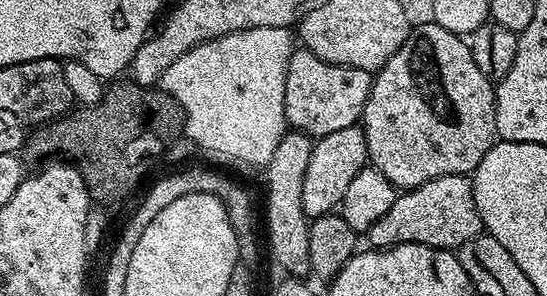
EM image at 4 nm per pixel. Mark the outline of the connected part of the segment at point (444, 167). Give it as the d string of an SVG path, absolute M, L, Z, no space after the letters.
M435 23L417 25L413 28L411 35L405 38L401 50L397 50L397 54L393 54L393 58L389 58L389 62L385 62L385 66L374 73L369 98L365 102L361 127L368 142L367 158L370 167L385 174L385 178L389 178L389 182L393 182L393 186L397 190L416 188L433 178L442 176L467 176L474 173L481 158L485 158L485 154L497 140L495 134L495 84L489 78L485 78L485 74L481 74L477 62L473 62L471 45L464 37L453 34L449 30L445 30L445 26L437 26Z

